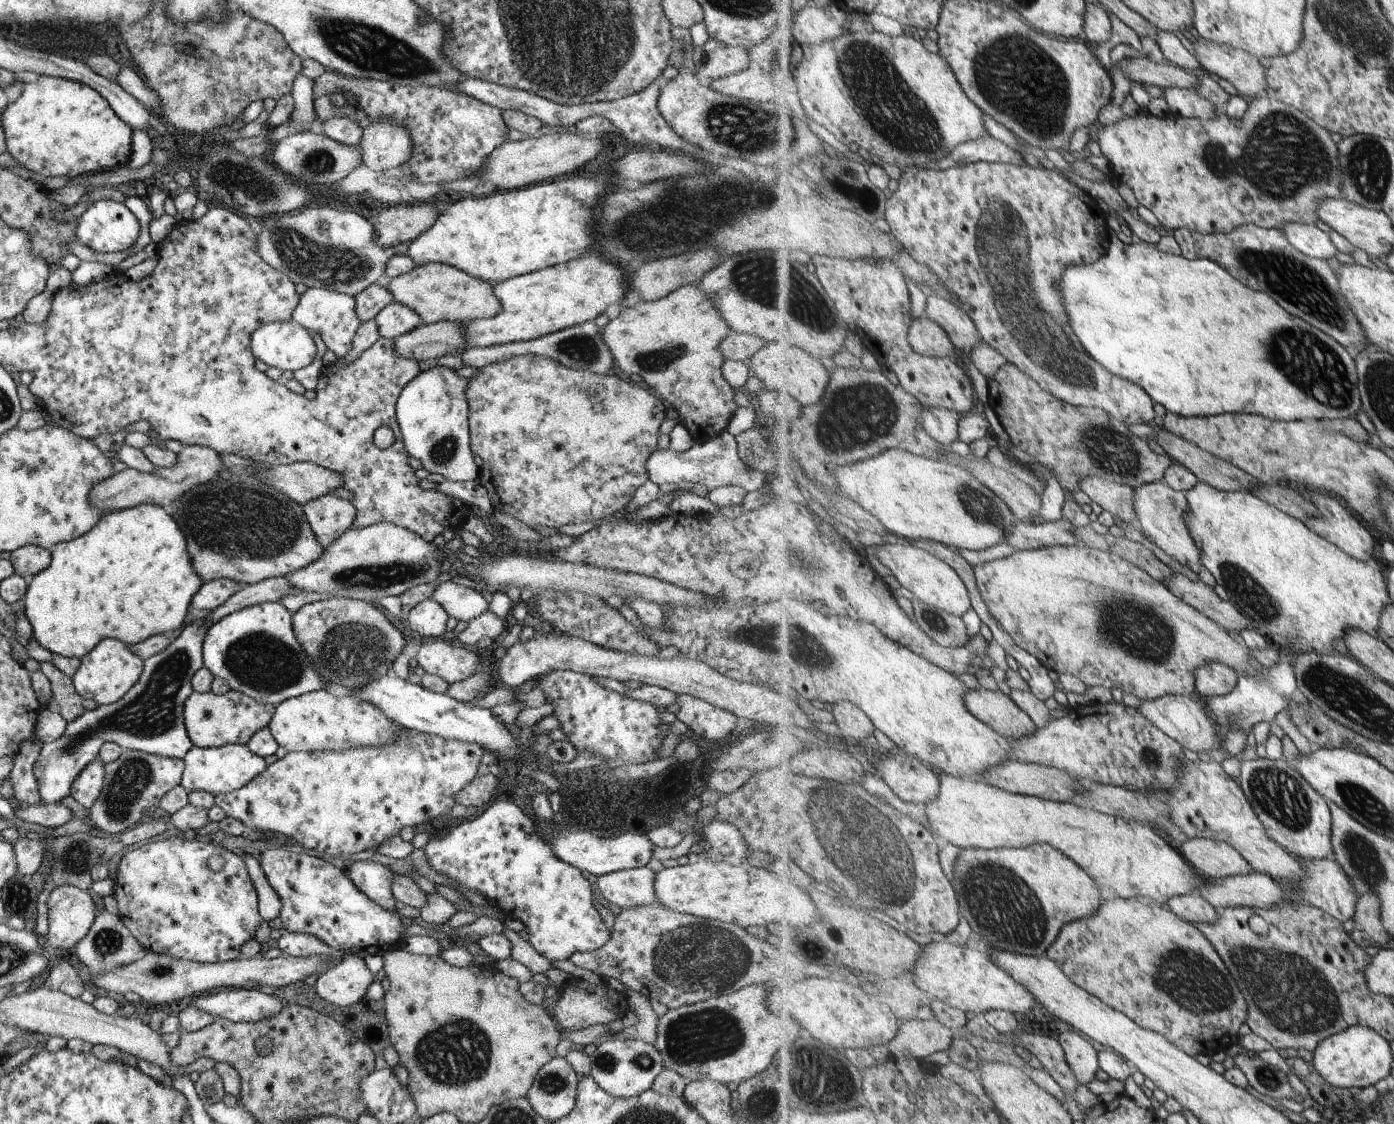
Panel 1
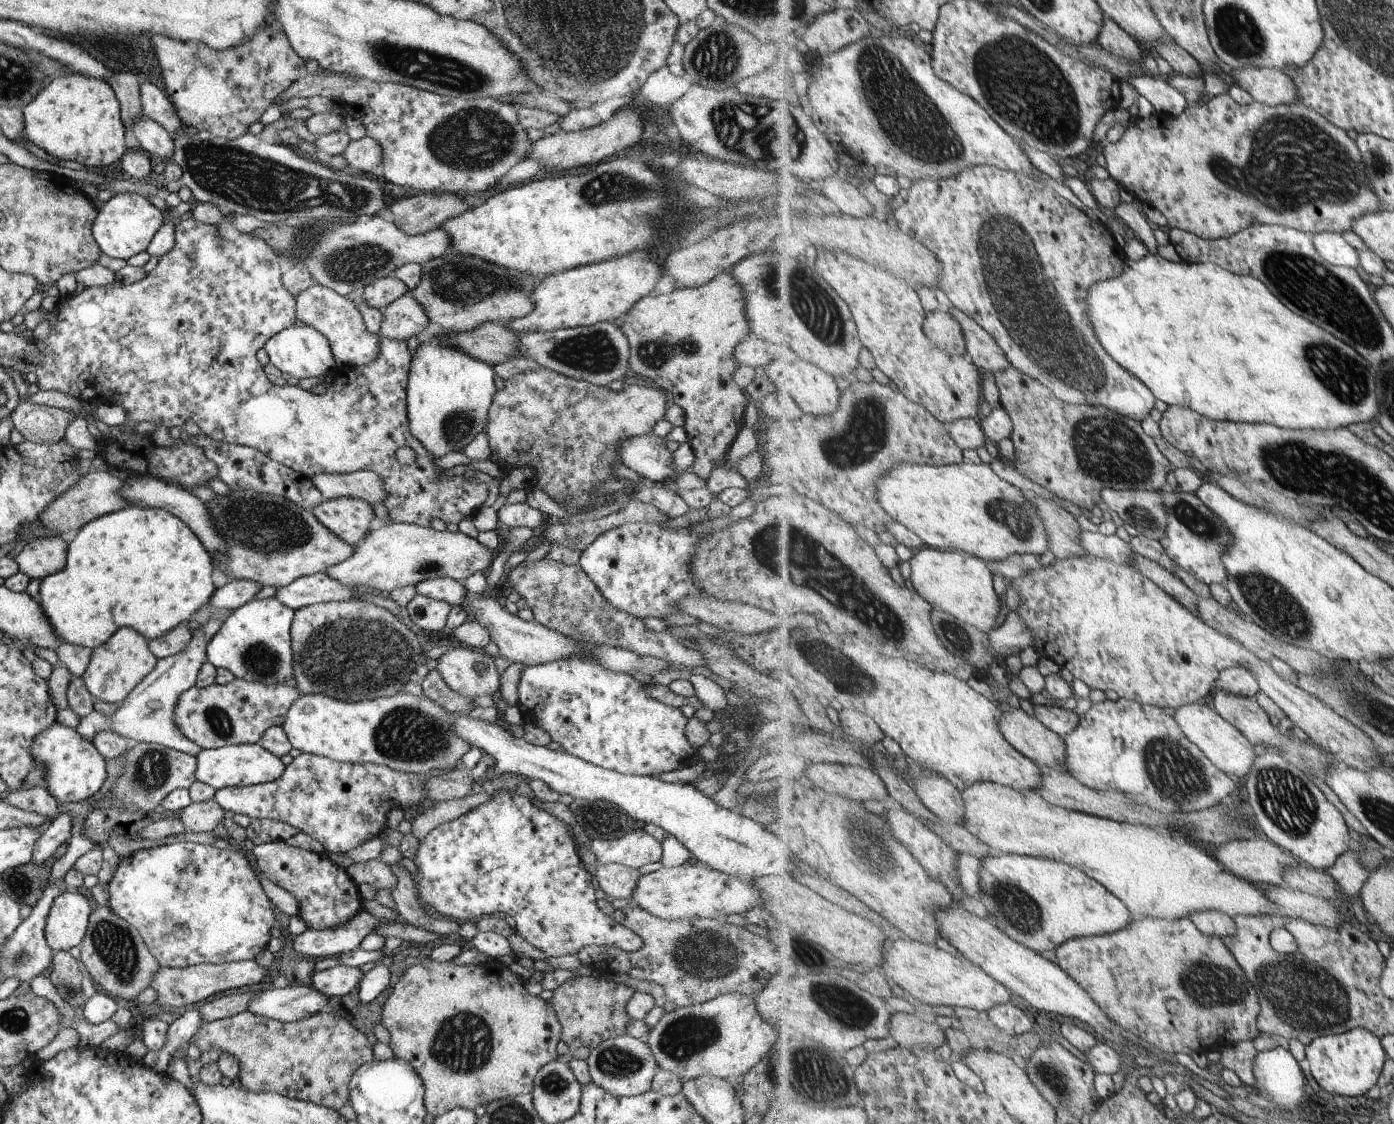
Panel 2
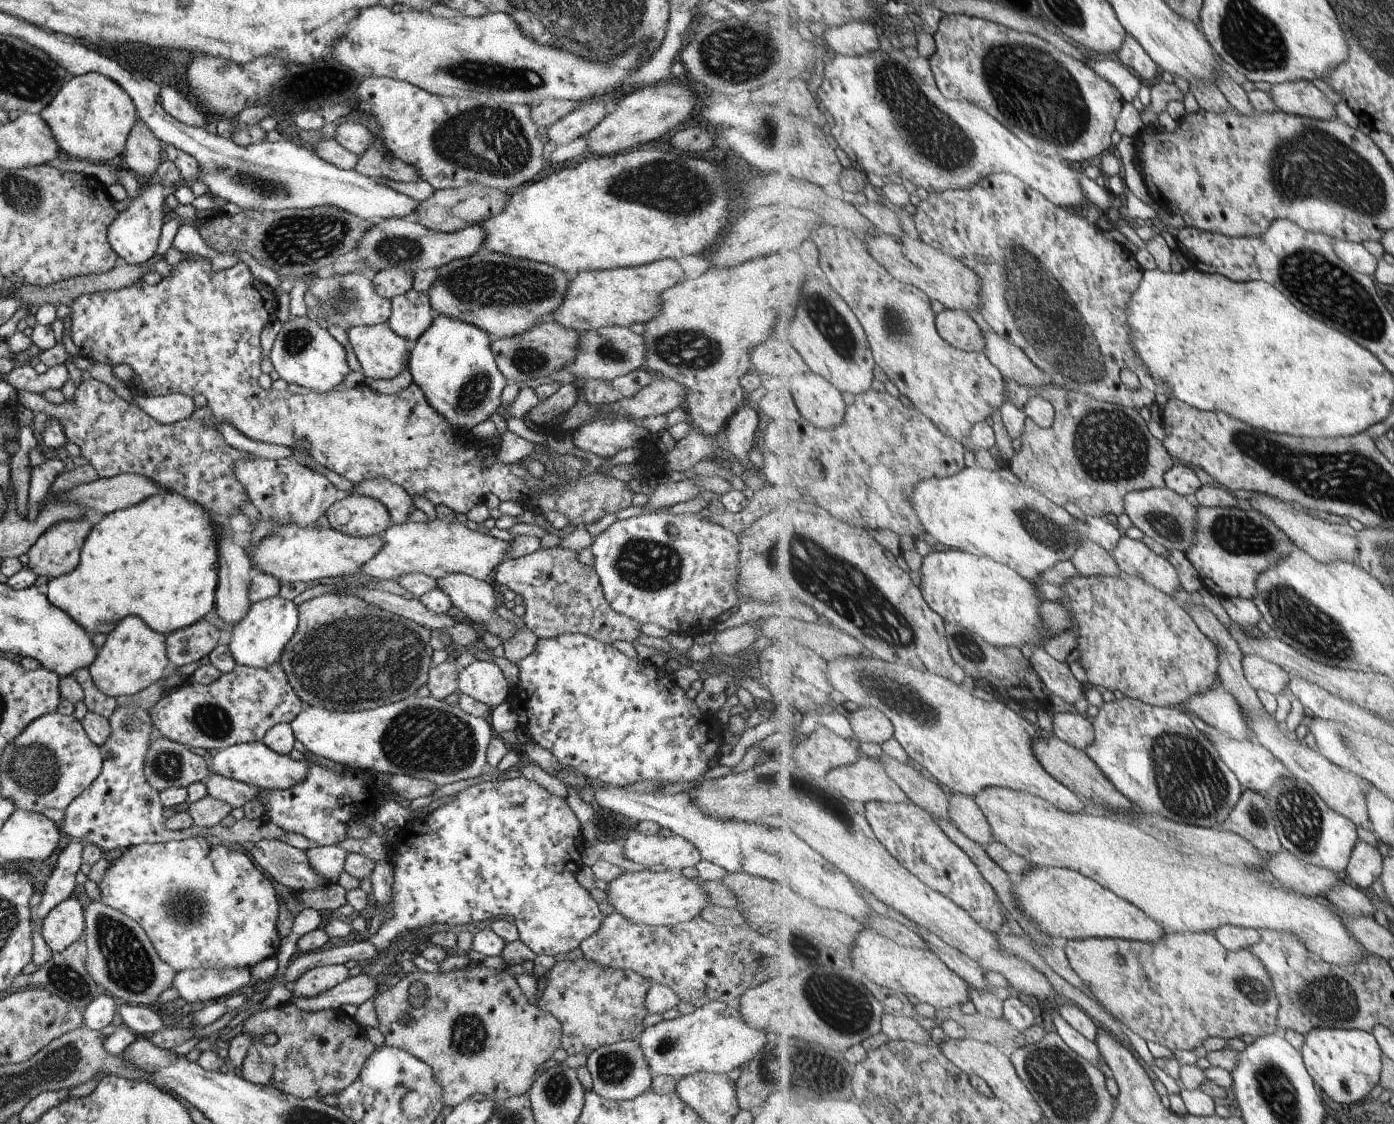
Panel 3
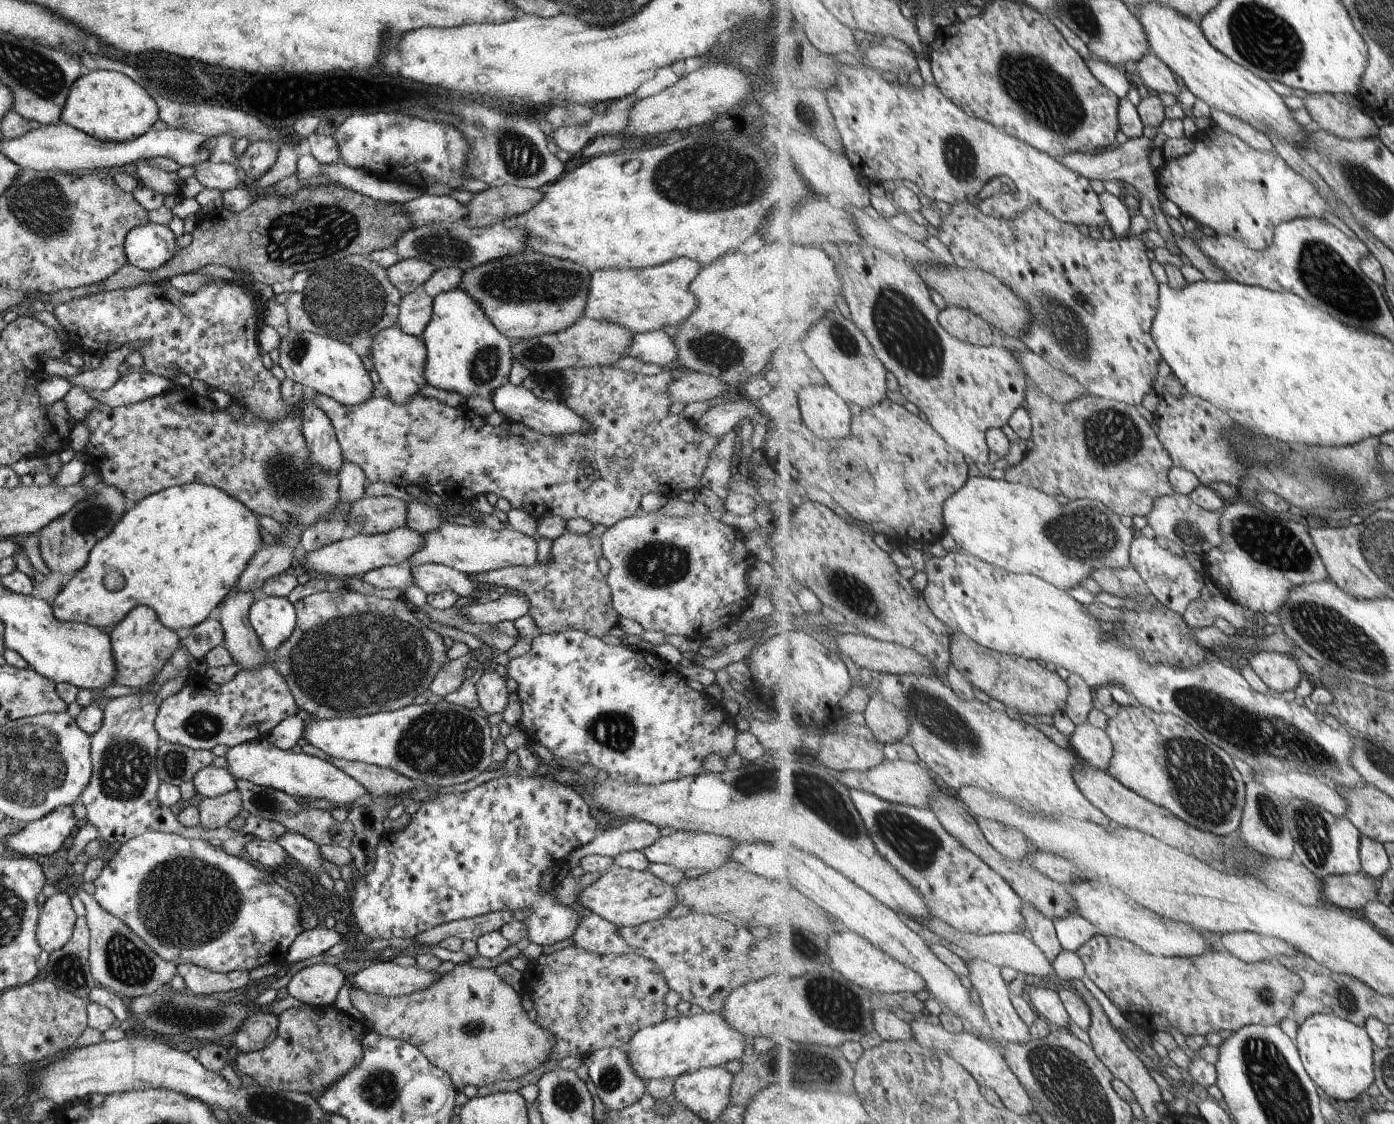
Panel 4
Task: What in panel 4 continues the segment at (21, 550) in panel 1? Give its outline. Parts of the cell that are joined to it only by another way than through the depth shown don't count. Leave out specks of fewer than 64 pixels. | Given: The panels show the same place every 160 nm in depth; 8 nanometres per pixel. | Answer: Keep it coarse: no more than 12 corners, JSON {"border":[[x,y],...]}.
{"border":[[103,482],[36,531],[50,572],[78,571],[129,504]]}

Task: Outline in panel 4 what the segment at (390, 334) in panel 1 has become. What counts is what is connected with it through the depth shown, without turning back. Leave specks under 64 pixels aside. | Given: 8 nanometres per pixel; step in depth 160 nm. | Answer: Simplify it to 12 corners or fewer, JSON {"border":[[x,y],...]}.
{"border":[[417,289],[402,295],[397,326],[419,337],[432,298]]}

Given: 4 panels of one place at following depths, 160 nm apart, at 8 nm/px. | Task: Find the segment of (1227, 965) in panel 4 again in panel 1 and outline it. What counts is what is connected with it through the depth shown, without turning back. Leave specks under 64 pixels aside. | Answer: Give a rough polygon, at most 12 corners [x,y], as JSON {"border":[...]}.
{"border":[[1106,895],[1047,952],[1192,1057],[1250,1006],[1167,905]]}

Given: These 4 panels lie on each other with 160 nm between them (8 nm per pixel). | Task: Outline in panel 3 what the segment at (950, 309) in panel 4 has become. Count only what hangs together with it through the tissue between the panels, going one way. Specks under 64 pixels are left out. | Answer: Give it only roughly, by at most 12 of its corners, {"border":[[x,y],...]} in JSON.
{"border":[[943,308],[939,334],[953,347],[985,352],[986,336],[967,311]]}

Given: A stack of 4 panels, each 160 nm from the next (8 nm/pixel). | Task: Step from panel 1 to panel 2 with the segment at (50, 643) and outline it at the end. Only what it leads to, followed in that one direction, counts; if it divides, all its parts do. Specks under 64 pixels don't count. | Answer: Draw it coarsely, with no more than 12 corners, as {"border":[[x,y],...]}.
{"border":[[163,509],[84,524],[37,602],[59,642],[147,641],[210,601],[213,564]]}

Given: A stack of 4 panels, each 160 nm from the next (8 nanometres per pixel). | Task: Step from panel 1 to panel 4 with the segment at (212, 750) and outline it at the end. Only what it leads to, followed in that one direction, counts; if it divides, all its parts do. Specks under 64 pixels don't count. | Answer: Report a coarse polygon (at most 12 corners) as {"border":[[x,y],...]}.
{"border":[[265,738],[229,747],[234,778],[296,798],[361,802],[366,790],[329,761]]}

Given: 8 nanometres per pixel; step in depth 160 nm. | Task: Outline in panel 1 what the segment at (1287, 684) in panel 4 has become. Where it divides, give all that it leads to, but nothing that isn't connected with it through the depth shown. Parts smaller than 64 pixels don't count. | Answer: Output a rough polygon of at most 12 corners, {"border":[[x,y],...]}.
{"border":[[1225,663],[1196,673],[1197,691],[1212,698],[1237,688],[1240,675]]}

